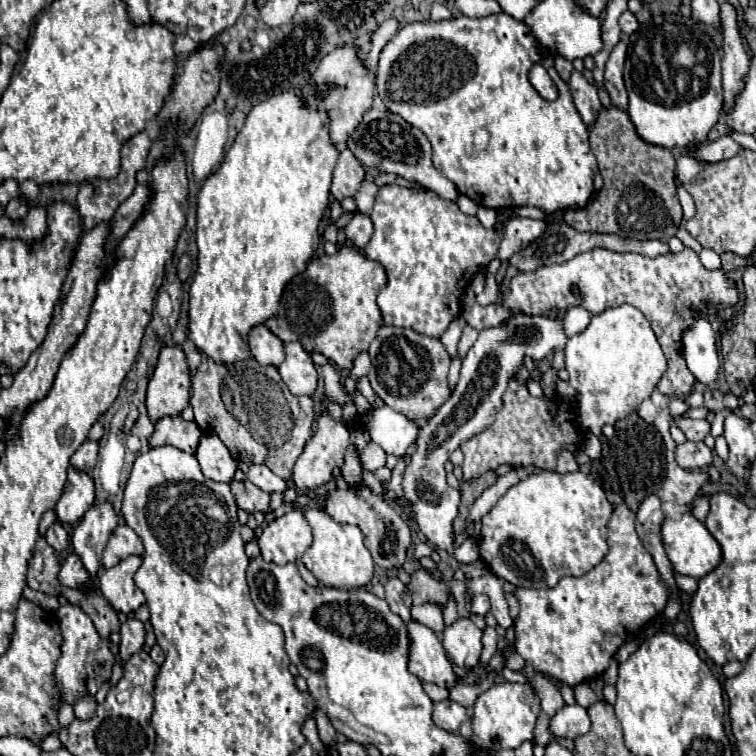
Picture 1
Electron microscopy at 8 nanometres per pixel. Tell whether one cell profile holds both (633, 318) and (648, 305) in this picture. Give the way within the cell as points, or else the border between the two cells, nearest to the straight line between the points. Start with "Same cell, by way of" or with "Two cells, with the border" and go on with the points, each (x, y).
Two cells, with the border (591, 316), (597, 316), (608, 310), (608, 308), (615, 308), (622, 304), (630, 304), (630, 306), (638, 308), (651, 324), (667, 362)

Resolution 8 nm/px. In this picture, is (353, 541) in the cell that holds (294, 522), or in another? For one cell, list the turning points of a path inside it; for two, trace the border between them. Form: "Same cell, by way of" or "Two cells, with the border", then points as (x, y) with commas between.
Two cells, with the border (301, 559), (304, 552), (313, 542), (312, 531), (304, 518), (304, 511)

